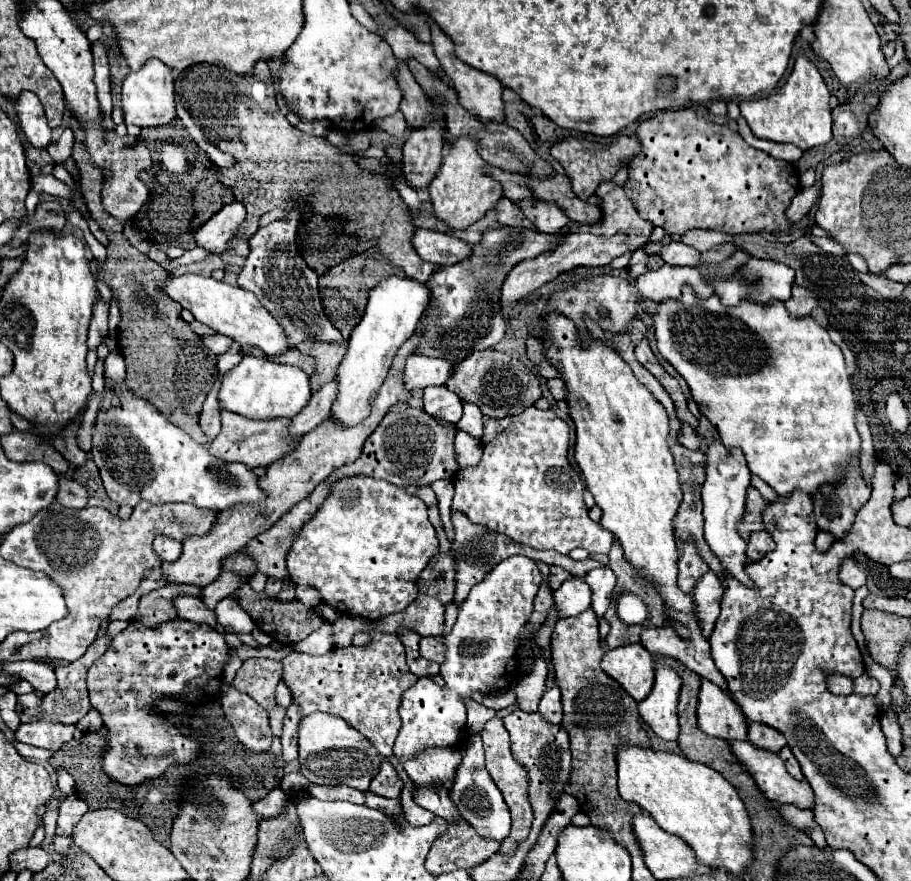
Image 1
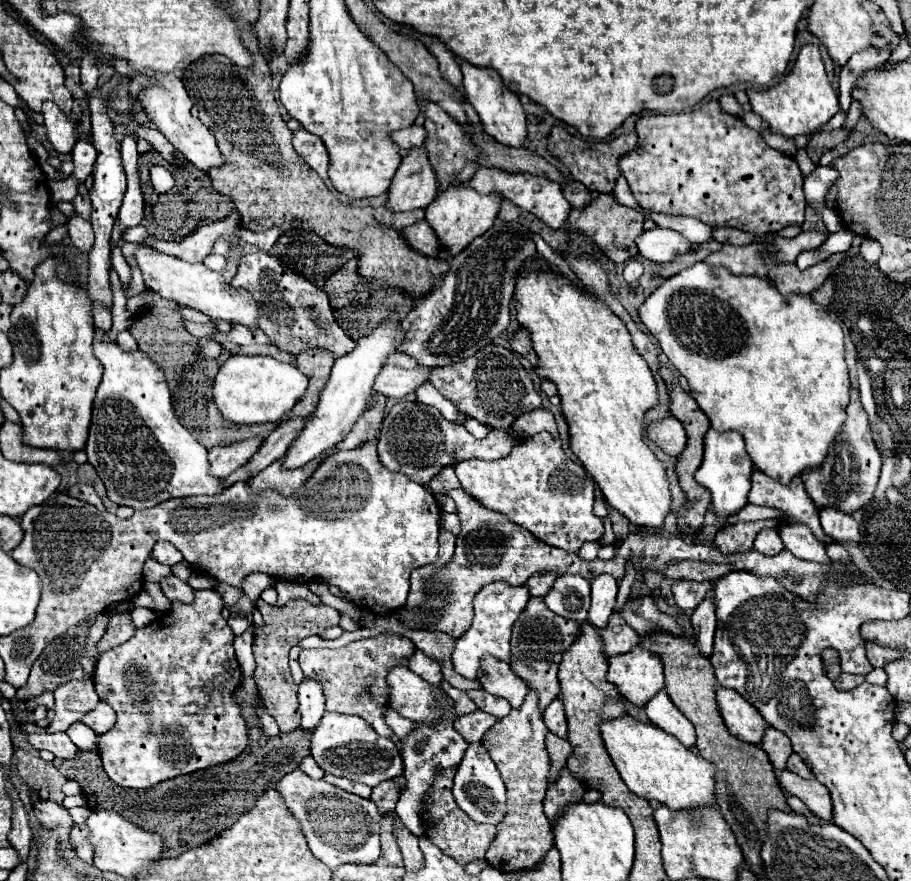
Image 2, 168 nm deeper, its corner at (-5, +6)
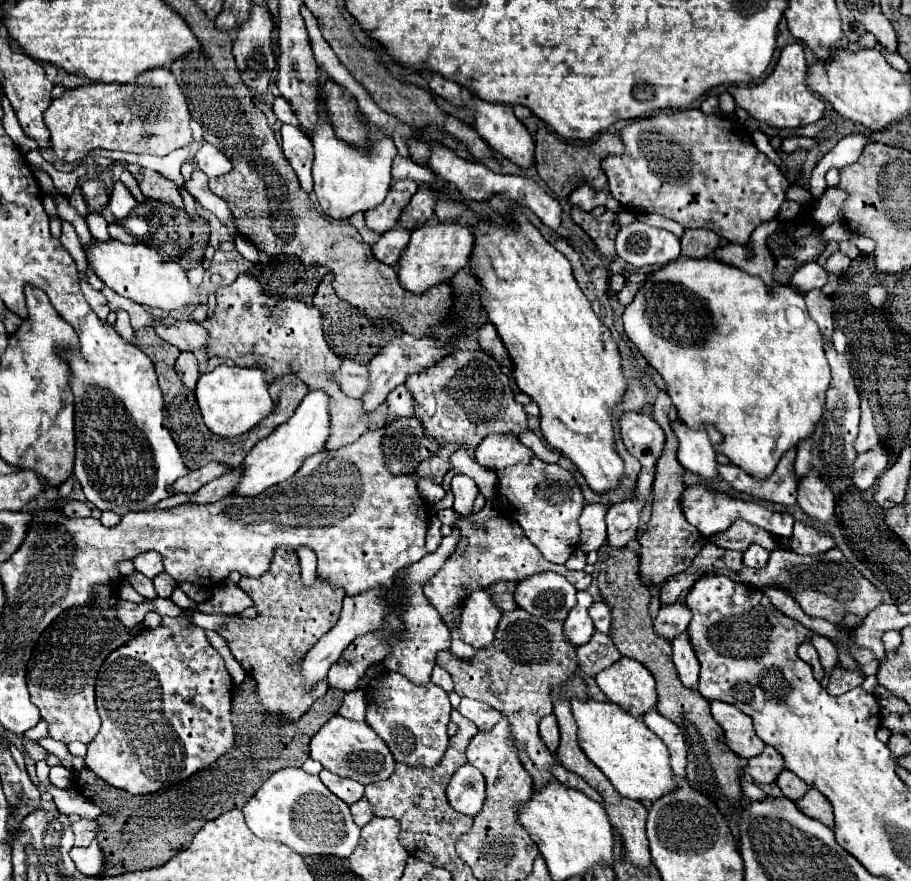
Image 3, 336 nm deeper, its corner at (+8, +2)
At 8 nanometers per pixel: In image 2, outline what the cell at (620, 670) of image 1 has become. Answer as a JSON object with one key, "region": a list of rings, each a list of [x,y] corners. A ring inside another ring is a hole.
{"region":[[[636,646],[626,654],[610,658],[608,680],[618,686],[626,700],[636,706],[644,706],[664,688],[662,660],[658,654]]]}

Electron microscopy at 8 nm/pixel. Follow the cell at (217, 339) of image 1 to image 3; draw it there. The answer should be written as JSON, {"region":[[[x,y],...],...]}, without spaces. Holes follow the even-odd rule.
{"region":[[[181,352],[181,356],[175,362],[175,372],[181,378],[183,386],[193,390],[197,380],[199,380],[199,364],[197,358],[191,352]]]}

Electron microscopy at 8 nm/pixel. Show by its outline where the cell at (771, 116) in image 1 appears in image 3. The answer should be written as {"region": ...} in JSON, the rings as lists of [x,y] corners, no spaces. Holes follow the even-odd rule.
{"region":[[[789,44],[783,48],[773,72],[757,86],[729,86],[727,92],[735,98],[737,106],[747,110],[755,120],[767,122],[775,128],[801,128],[817,122],[823,116],[823,100],[819,100],[807,86],[807,64],[801,44]]]}

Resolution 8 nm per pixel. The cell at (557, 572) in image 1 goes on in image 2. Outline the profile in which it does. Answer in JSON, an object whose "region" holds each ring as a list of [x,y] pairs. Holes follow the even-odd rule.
{"region":[[[538,572],[526,584],[528,584],[532,596],[546,596],[558,576],[560,576],[558,572]]]}

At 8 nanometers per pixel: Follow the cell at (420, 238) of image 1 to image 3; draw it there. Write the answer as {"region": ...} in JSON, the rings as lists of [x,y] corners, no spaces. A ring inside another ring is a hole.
{"region":[[[393,228],[393,230],[385,232],[373,244],[373,256],[387,266],[395,266],[399,262],[403,248],[407,246],[407,242],[409,242],[409,232],[403,228]]]}

